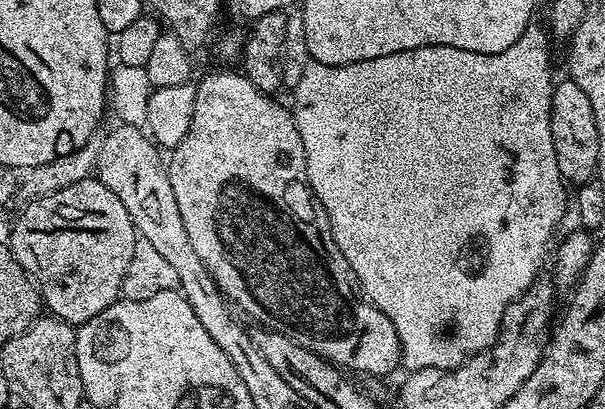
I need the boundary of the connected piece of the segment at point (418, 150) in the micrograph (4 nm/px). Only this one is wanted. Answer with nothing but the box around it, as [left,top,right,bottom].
[290,24,570,371]

